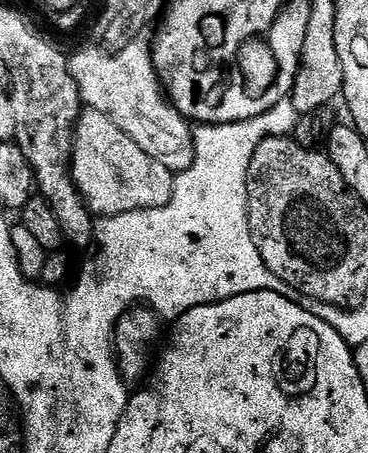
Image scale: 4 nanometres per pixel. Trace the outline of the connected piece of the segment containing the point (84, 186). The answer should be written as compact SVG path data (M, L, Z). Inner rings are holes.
M83 110L72 143L72 174L86 208L98 217L162 207L171 197L175 172L152 161L128 133L124 133L104 113Z

